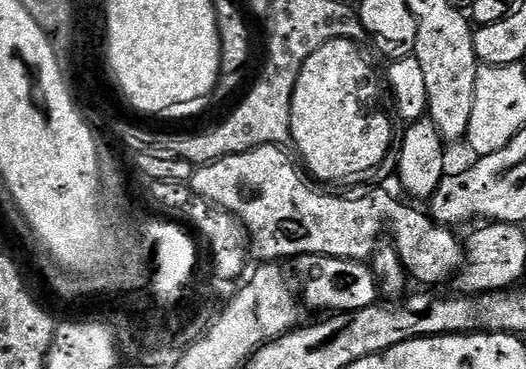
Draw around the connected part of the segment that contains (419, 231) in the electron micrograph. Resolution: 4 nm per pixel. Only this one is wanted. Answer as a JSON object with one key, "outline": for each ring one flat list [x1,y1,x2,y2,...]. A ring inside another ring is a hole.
{"outline":[[265,144,244,154,225,156,211,164,195,167,194,176,188,183,189,191,195,197,217,206,223,212,232,213,244,225,250,238,250,252,258,255,259,261,286,262,289,256,331,256,366,262,373,257,383,239,382,227,394,220,392,242,398,248,407,273,422,283,419,285,434,286,430,284,442,284,445,280,453,281,461,272,464,263,464,244,461,239,457,240,450,233,453,231,449,227,437,224,425,211,417,212,406,204,398,204,397,198,389,196,382,188,374,188,355,200,349,200,346,196,329,196,326,192,317,192,313,188,315,185,300,171,299,165,294,165,290,161,286,151,285,147,277,144]]}

